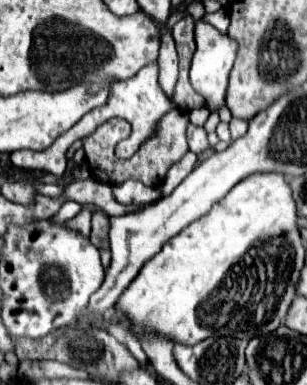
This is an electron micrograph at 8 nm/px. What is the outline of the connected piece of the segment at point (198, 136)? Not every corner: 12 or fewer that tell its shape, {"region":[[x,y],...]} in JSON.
{"region":[[187,126],[189,150],[205,154],[211,148],[203,126]]}

